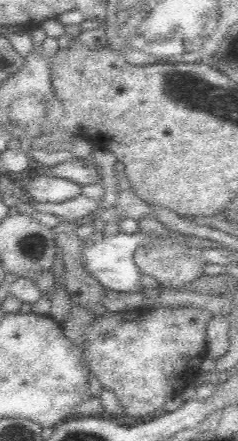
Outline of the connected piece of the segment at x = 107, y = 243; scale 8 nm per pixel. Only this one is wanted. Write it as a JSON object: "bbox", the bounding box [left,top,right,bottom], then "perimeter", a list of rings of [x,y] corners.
{"bbox":[84,232,153,294],"perimeter":[[[134,232],[134,234],[116,233],[112,236],[104,235],[100,242],[92,242],[84,249],[84,265],[86,270],[98,279],[98,282],[106,291],[120,292],[122,294],[141,290],[139,281],[143,274],[139,272],[138,264],[135,264],[134,253],[140,245],[145,245],[153,239],[151,234]]]}

